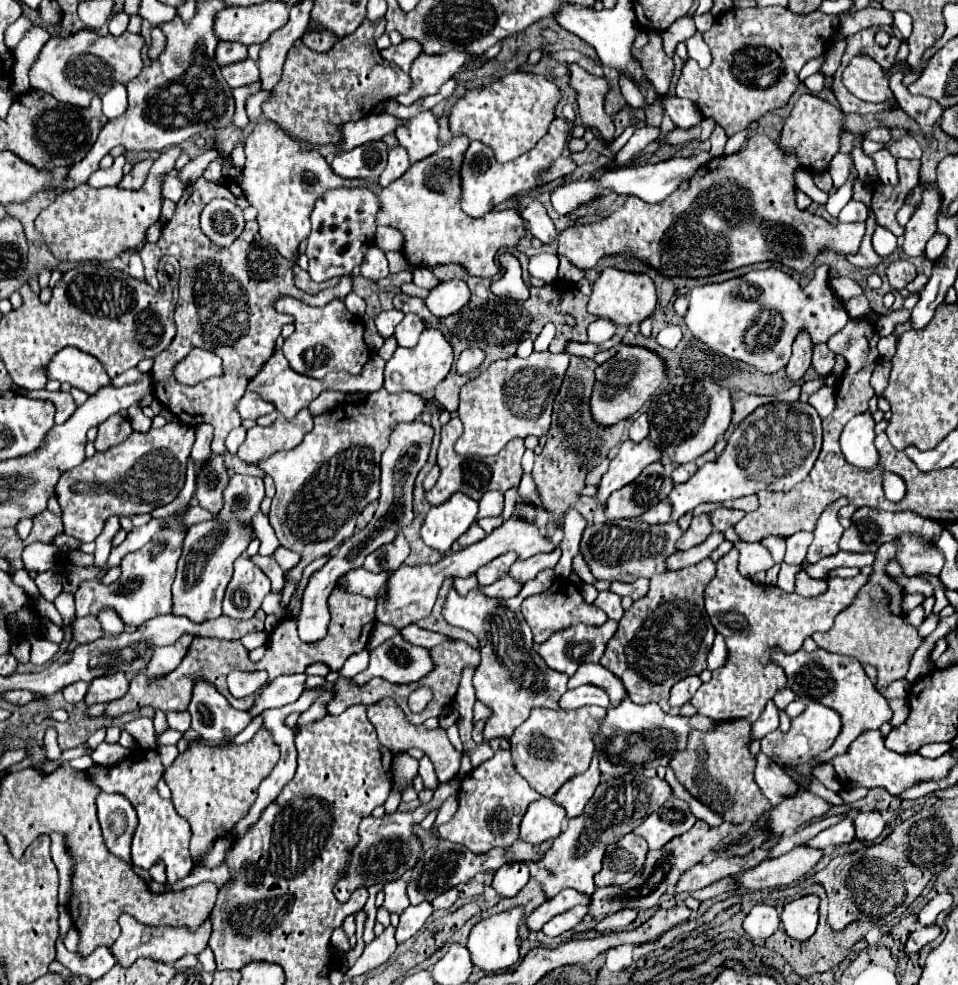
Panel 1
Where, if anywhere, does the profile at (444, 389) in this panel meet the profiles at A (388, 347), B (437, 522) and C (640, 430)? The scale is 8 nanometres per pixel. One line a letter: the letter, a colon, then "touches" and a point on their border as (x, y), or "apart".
A: apart
B: apart
C: apart

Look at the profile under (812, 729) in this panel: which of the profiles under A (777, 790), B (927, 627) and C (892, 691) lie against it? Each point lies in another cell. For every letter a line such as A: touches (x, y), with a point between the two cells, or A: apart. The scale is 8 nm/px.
A: touches (775, 762)
B: apart
C: apart

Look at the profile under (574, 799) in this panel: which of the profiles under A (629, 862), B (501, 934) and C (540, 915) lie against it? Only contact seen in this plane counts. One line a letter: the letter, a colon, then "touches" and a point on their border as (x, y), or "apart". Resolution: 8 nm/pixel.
A: apart
B: apart
C: apart

